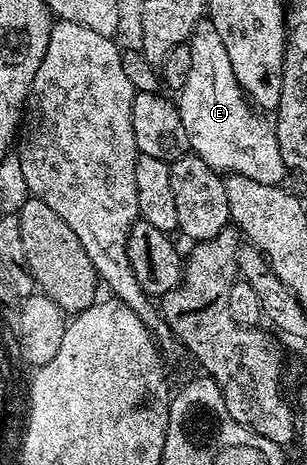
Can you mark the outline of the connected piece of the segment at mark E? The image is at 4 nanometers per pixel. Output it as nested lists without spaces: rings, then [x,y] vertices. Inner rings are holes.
[[[201,20],[196,23],[196,30],[186,44],[190,48],[190,73],[186,75],[186,84],[178,91],[178,107],[182,116],[182,128],[186,128],[189,151],[206,160],[206,164],[210,164],[210,168],[221,175],[241,174],[250,176],[250,180],[258,180],[258,184],[280,186],[284,174],[286,175],[286,167],[278,148],[278,136],[273,123],[263,122],[259,118],[261,115],[244,97],[244,89],[234,76],[234,64],[230,64],[230,56],[226,56],[226,44],[222,44],[222,36],[214,32],[212,22]]]

